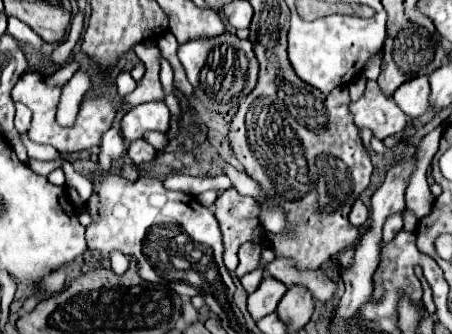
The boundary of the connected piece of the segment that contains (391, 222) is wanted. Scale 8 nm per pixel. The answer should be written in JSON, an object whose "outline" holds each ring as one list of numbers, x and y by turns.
{"outline":[[403,212,393,214,390,218,388,218,388,222,384,224,384,242,394,240,394,236,403,229,403,222]]}

